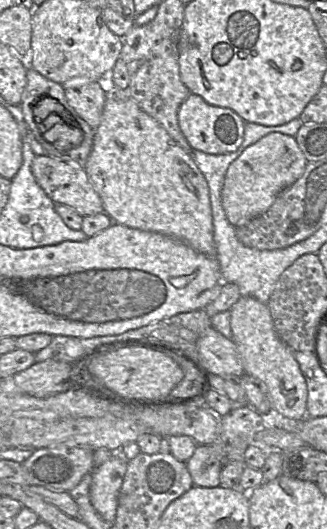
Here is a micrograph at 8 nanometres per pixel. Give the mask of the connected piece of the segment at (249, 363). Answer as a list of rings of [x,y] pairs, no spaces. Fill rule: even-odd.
[[[240,297],[231,307],[231,330],[246,375],[263,381],[268,389],[273,418],[307,417],[308,390],[294,352],[275,331],[267,304],[253,297]]]

